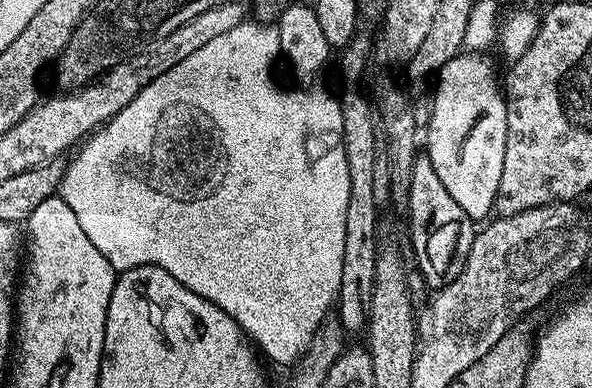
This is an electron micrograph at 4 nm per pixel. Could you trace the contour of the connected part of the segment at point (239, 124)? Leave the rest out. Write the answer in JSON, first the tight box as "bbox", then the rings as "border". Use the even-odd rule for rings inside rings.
{"bbox":[58,19,350,367],"border":[[[246,19],[234,27],[234,31],[226,31],[226,35],[218,35],[218,39],[206,43],[206,47],[198,47],[194,55],[186,55],[176,69],[163,73],[157,84],[147,85],[125,109],[110,118],[107,125],[101,125],[91,134],[75,150],[76,158],[67,162],[58,195],[70,211],[76,212],[86,239],[106,255],[112,269],[123,271],[153,265],[170,271],[182,287],[194,291],[194,295],[202,295],[202,299],[214,303],[214,307],[240,324],[248,340],[265,358],[268,356],[276,365],[292,367],[308,350],[317,329],[325,324],[327,317],[324,316],[333,312],[340,295],[346,207],[350,204],[350,167],[346,163],[339,96],[324,89],[308,89],[312,87],[283,89],[276,82],[276,60],[279,62],[282,54],[275,24],[258,25],[252,20]]]}

